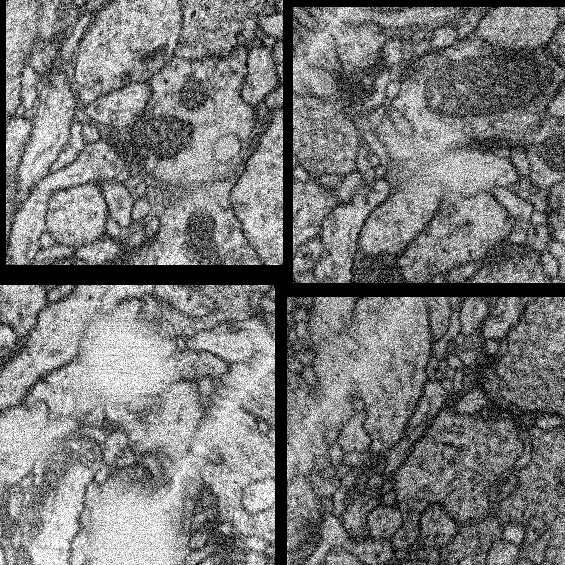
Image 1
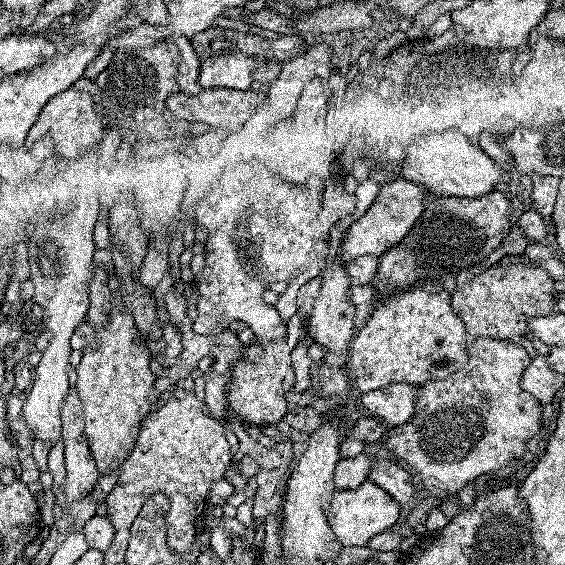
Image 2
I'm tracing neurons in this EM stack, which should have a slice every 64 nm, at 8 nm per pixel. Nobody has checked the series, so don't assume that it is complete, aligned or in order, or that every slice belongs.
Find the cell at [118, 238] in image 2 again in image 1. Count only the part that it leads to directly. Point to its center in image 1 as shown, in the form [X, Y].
[122, 479]

